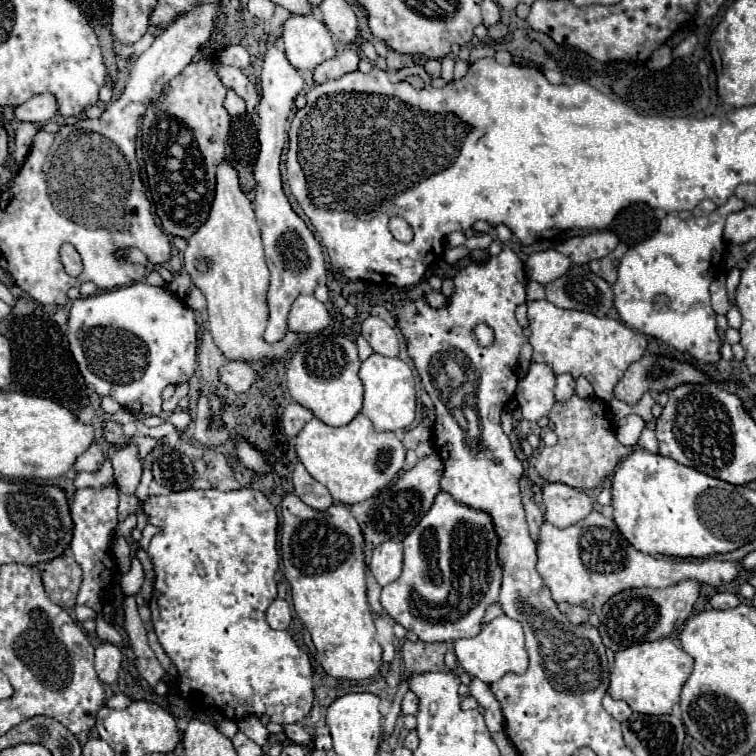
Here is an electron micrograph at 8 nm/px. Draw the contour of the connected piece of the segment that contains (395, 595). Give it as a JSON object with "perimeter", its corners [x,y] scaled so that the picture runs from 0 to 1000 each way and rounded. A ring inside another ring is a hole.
{"perimeter":[[[582,648],[571,672],[553,696],[534,712],[534,754],[526,767],[505,778],[505,804],[537,833],[548,836],[558,849],[593,849],[630,841],[638,833],[638,817],[646,802],[659,796],[664,772],[664,749],[659,746],[659,706],[646,677],[603,664],[593,651]]]}

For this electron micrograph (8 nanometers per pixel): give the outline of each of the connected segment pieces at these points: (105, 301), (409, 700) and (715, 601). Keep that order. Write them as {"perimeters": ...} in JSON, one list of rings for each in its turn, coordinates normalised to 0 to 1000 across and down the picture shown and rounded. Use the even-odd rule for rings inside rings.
{"perimeters":[[[[177,373],[172,378],[116,394],[101,394],[90,413],[93,466],[98,468],[108,500],[127,516],[130,524],[146,524],[161,540],[169,540],[180,548],[212,548],[214,516],[222,508],[241,508],[254,500],[262,484],[259,439],[262,431],[257,413],[233,389],[222,381],[206,381],[193,373]]],[[[540,913],[532,926],[532,944],[537,947],[537,944],[550,944],[550,942],[553,942],[553,921],[545,913]]],[[[947,783],[942,791],[939,791],[939,799],[942,804],[947,807],[963,807],[963,804],[974,804],[979,799],[976,788],[968,786],[968,783]]]]}

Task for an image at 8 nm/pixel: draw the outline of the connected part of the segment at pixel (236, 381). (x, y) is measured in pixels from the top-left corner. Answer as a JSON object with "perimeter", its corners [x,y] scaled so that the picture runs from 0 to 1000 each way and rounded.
{"perimeter":[[[299,479],[288,489],[288,500],[299,508],[299,513],[317,521],[325,519],[341,503],[341,492],[325,479]]]}

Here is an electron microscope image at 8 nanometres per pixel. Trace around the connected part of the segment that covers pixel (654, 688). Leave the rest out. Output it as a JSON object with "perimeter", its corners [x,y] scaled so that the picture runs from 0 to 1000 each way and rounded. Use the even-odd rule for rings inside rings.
{"perimeter":[[[889,844],[839,852],[828,860],[815,862],[815,876],[812,876],[812,884],[810,884],[810,892],[807,892],[807,918],[815,926],[828,926],[831,934],[839,942],[847,942],[847,944],[886,944],[889,934],[899,929],[899,915],[902,915],[907,899],[915,892],[915,881],[918,881],[915,868],[910,862],[905,862]]]}

